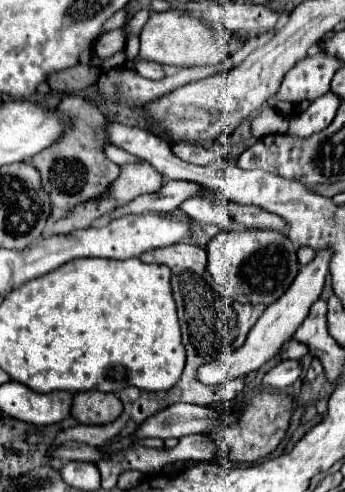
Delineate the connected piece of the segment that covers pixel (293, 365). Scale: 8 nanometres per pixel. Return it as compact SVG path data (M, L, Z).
M284 360L266 372L262 384L266 388L276 388L276 390L288 388L300 378L300 374L302 374L302 362L300 360Z

